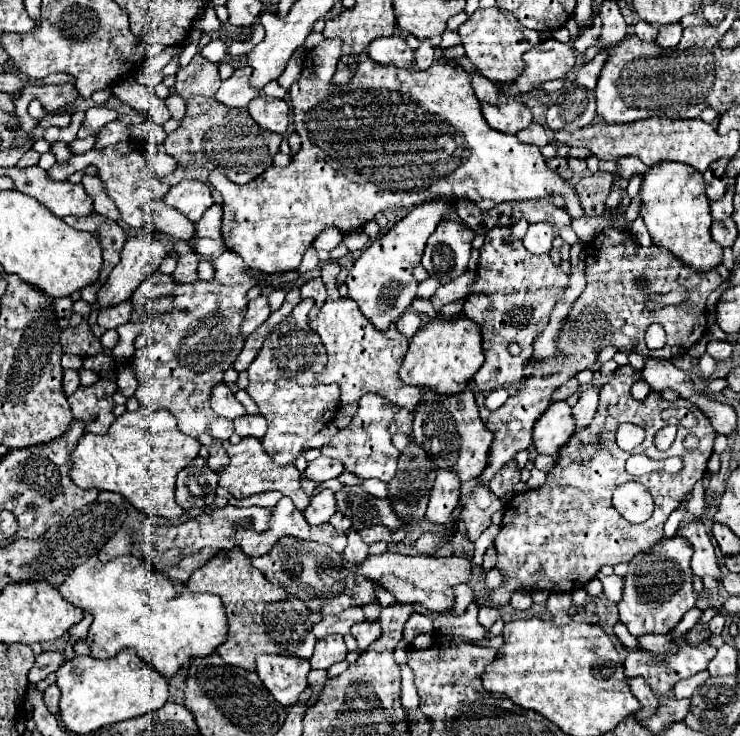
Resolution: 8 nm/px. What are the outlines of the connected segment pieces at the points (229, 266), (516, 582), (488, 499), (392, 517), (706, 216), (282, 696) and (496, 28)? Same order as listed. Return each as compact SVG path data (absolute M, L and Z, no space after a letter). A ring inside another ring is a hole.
M233 251L219 255L211 263L215 269L211 281L177 283L171 275L155 271L137 287L131 303L135 307L135 317L151 319L151 339L145 347L135 349L129 365L137 377L135 398L140 407L150 411L171 411L177 419L177 427L189 437L209 433L211 437L225 441L233 435L233 422L219 419L219 415L211 411L211 387L223 381L223 373L233 365L239 349L243 349L245 337L239 335L239 323L243 323L247 311L247 289L257 285L257 281L247 275L243 259ZM167 295L175 299L173 309L151 315L145 303Z
M615 375L615 377L611 377L611 381L609 383L605 383L601 389L599 389L599 393L601 395L609 395L609 413L607 413L607 421L605 421L605 429L603 429L603 433L601 433L601 441L599 443L583 443L583 437L581 437L581 443L579 443L579 449L577 449L577 453L575 453L575 439L571 437L571 441L567 443L567 447L563 447L559 453L557 453L557 465L549 471L549 475L547 475L547 483L541 487L541 489L535 489L535 491L525 491L525 493L519 493L519 495L515 495L515 497L511 497L509 499L509 503L505 505L505 517L503 517L503 521L501 521L501 531L499 531L499 535L495 537L495 547L497 547L497 555L499 555L499 563L497 563L497 569L503 573L503 577L505 577L505 581L503 581L503 585L499 587L499 589L493 589L491 591L491 601L493 603L499 603L499 605L505 605L509 599L511 599L511 595L515 593L515 591L519 591L519 589L523 589L523 591L537 591L537 589L547 589L547 591L567 591L567 593L571 593L571 591L575 591L575 589L583 589L595 575L597 575L597 571L603 567L603 565L617 565L617 563L621 563L621 561L631 561L637 553L643 553L643 551L649 551L651 547L653 547L653 543L659 543L659 539L663 539L665 535L663 535L663 523L665 523L665 519L679 507L679 503L685 499L685 495L689 495L691 491L693 491L693 487L695 487L695 483L705 475L705 469L707 469L707 461L709 461L709 457L711 457L711 453L713 453L713 439L715 439L715 431L713 431L713 427L711 427L711 421L699 411L699 409L691 409L691 413L695 415L695 419L697 419L697 427L693 429L693 435L697 435L697 439L699 439L699 447L695 449L695 451L687 451L685 447L683 447L683 439L677 439L675 443L673 443L673 447L669 449L669 451L665 451L665 453L661 453L661 451L657 451L655 449L655 445L653 445L653 437L655 437L655 433L661 429L661 403L663 403L663 399L661 399L661 395L659 393L649 393L647 395L647 399L645 401L635 401L633 397L631 397L631 385L637 381L639 377L637 375ZM621 423L633 423L633 425L641 425L643 429L645 429L645 441L635 449L635 453L645 453L645 455L649 455L649 457L653 457L653 459L667 459L667 457L681 457L683 461L685 461L685 467L677 473L677 475L665 475L665 473L649 473L649 475L639 475L639 477L633 477L633 475L629 475L627 471L625 471L625 461L633 455L633 453L627 453L627 451L623 451L623 449L619 449L619 445L615 443L615 431L617 431L617 427L621 425ZM625 481L637 481L637 483L641 483L641 485L645 485L649 491L651 491L651 495L655 497L655 513L653 513L653 517L651 519L647 519L645 523L641 523L641 525L635 525L635 523L629 523L629 521L625 521L617 511L615 511L615 507L613 507L613 503L611 503L611 495L613 495L613 489L617 487L617 485L621 485L621 483L625 483Z
M475 479L461 485L461 503L461 519L465 523L469 541L475 541L491 525L493 513L503 507L501 499L491 495L489 483L475 483Z
M343 485L343 489L335 493L335 499L337 511L347 515L353 521L353 529L357 531L371 525L385 525L389 529L399 529L403 525L387 499L377 499L361 487Z
M683 163L653 165L643 179L641 197L641 215L651 233L653 245L675 253L683 265L699 273L707 273L721 265L723 249L711 239L709 233L713 219L709 213L709 199L705 195L705 181L699 171Z
M259 655L257 659L257 675L261 683L283 707L297 705L299 695L309 685L307 683L309 671L311 667L307 659L283 655Z
M499 7L475 11L471 19L459 27L459 35L465 47L465 55L481 71L481 75L491 79L493 83L515 81L523 71L523 53L539 43L537 31L523 27L509 11L503 11Z

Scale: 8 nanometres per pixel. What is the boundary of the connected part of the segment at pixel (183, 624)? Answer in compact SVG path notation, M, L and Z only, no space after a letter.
M133 555L115 557L109 563L99 563L97 557L91 557L87 563L79 565L67 575L67 579L59 587L59 593L75 607L81 607L93 615L93 625L87 635L87 643L91 645L93 657L107 659L129 647L137 651L139 657L149 659L165 677L177 675L179 669L185 667L191 659L213 655L217 647L227 641L229 635L227 613L223 611L223 601L217 595L191 593L183 583L177 583L167 575L151 569L149 563Z

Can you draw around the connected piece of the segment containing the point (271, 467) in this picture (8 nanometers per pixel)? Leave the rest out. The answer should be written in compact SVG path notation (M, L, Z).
M243 437L241 443L237 445L229 445L227 455L231 459L231 463L225 467L225 471L219 473L221 481L219 485L223 489L227 489L235 499L243 499L249 495L257 495L257 493L265 493L265 491L281 491L285 497L289 497L295 507L299 511L305 511L309 505L309 497L307 493L301 489L301 473L297 471L295 465L285 465L279 467L265 451L259 439L255 437Z

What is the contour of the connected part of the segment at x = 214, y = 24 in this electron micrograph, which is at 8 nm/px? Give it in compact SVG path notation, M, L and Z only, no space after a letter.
M205 7L195 19L193 19L193 27L195 29L201 29L205 33L213 33L213 31L219 31L221 29L221 21L217 19L215 11L211 7Z

